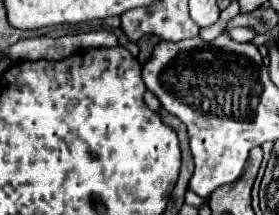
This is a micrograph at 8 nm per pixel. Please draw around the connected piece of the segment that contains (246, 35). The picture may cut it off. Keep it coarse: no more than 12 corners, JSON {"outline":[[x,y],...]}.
{"outline":[[246,27],[228,29],[237,42],[249,42],[256,36]]}

